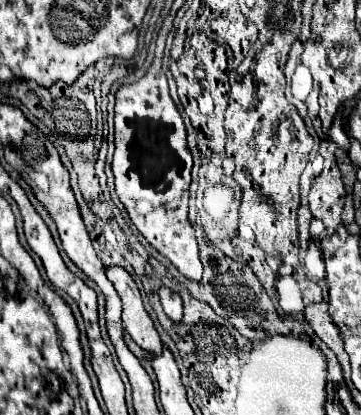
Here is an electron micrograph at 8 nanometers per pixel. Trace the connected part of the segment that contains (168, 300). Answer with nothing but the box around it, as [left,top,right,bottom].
[159,287,183,323]

